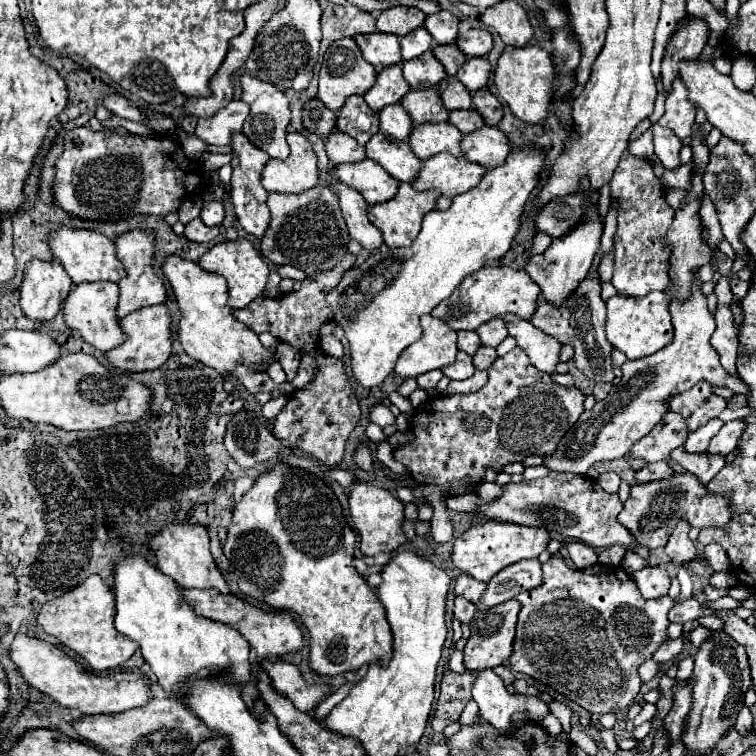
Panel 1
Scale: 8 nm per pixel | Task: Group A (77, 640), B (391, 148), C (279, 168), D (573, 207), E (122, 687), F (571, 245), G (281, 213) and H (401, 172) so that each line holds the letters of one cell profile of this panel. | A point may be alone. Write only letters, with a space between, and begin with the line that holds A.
A
B H
C
D
E
F
G

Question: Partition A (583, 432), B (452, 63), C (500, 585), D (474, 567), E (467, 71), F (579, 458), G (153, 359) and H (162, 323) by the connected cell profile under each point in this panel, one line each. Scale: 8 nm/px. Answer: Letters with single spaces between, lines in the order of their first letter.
A F
B
C
D
E
G H

